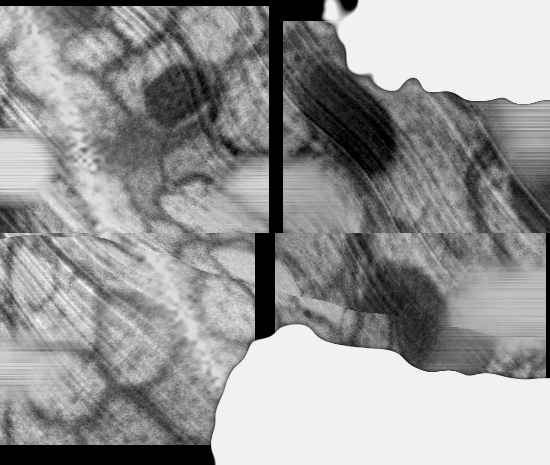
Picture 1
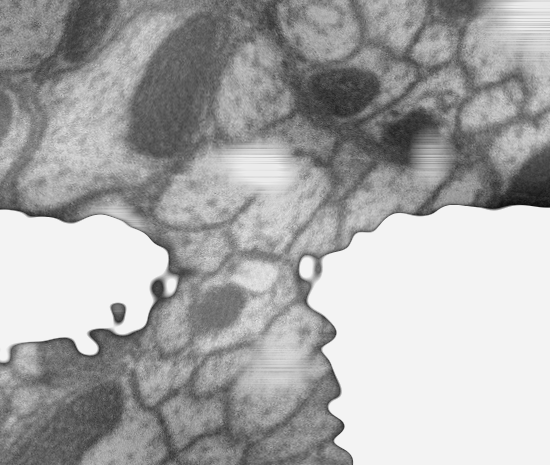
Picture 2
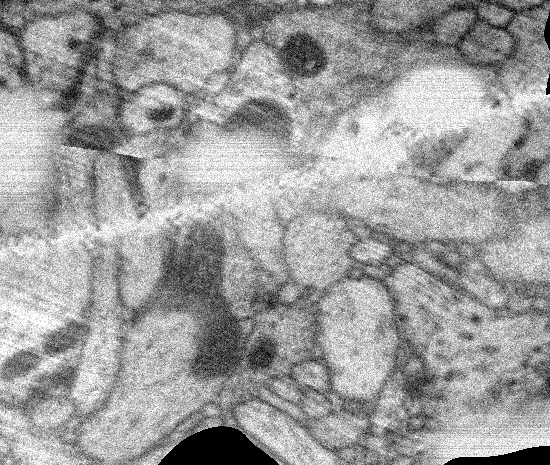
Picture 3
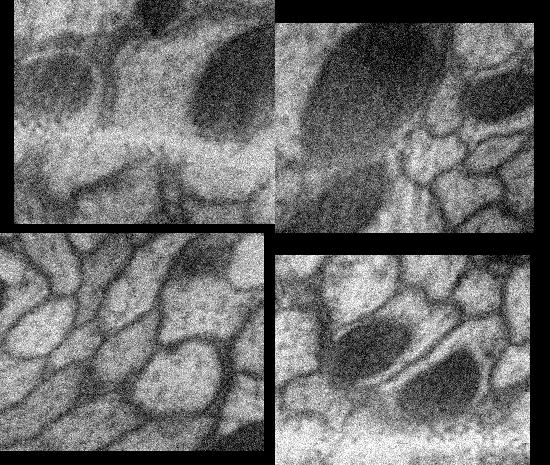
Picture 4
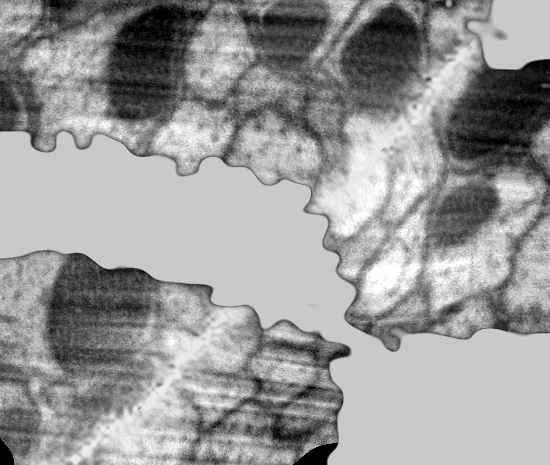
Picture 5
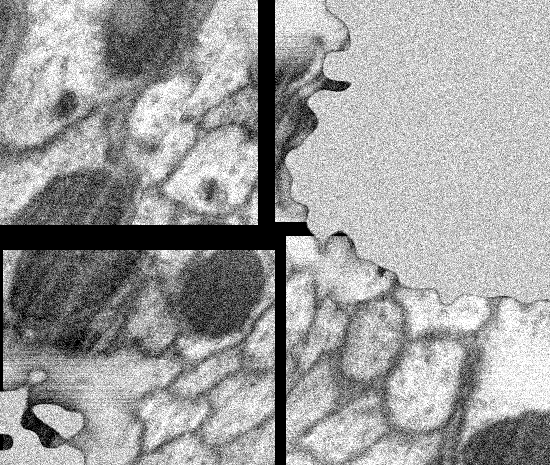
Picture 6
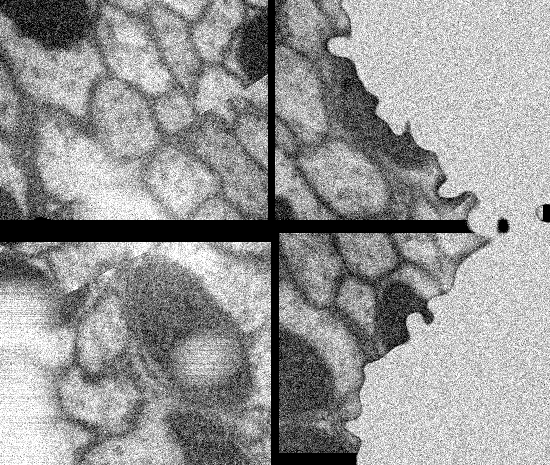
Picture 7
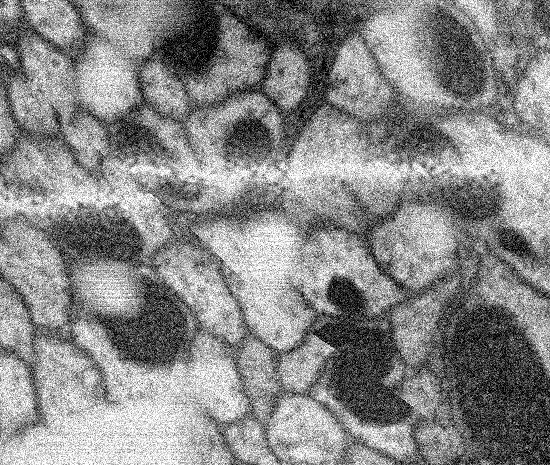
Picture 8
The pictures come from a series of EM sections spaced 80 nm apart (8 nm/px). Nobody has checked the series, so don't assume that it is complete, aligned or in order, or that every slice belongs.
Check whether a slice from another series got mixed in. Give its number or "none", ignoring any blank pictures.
3

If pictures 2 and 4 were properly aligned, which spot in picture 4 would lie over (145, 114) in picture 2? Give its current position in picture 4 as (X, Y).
(220, 93)

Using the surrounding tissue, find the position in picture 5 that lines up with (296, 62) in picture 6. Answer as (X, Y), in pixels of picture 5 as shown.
(301, 41)

